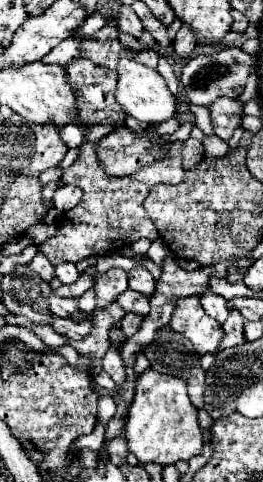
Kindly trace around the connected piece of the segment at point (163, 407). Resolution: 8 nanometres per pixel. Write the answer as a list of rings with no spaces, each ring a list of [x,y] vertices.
[[[147,369],[139,375],[137,387],[135,387],[135,399],[127,413],[127,441],[129,441],[129,453],[133,453],[141,463],[159,463],[159,465],[173,465],[181,459],[189,461],[195,455],[201,455],[203,451],[203,429],[197,421],[199,409],[191,403],[187,395],[187,383],[185,379],[161,375],[153,369]]]

